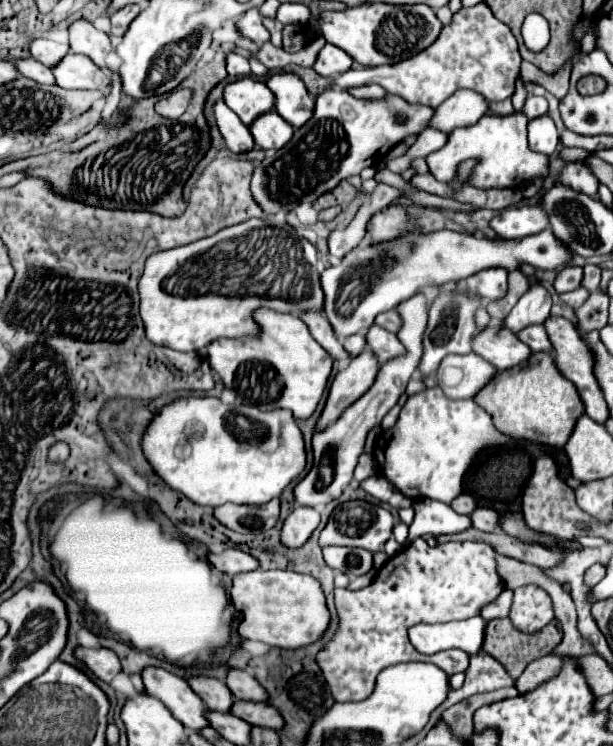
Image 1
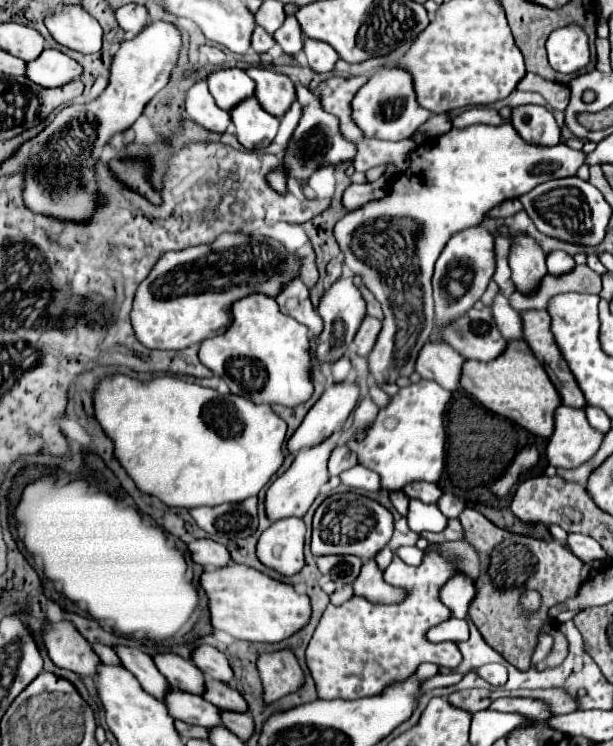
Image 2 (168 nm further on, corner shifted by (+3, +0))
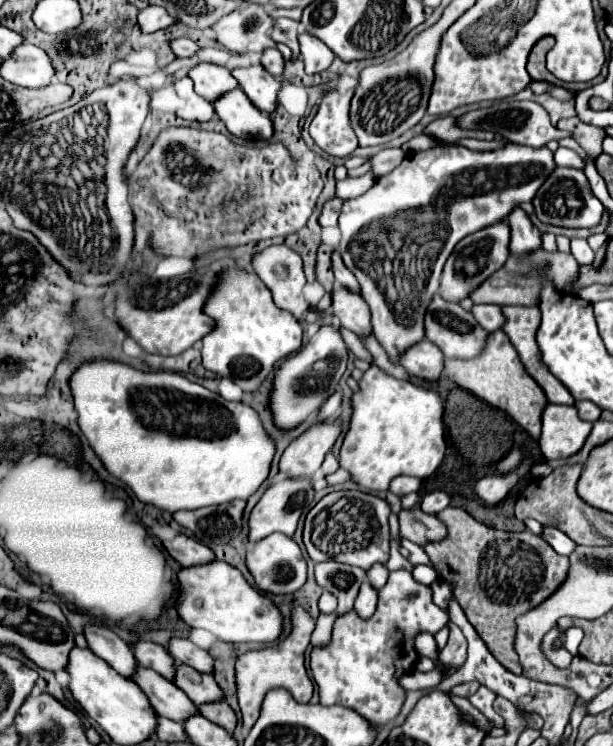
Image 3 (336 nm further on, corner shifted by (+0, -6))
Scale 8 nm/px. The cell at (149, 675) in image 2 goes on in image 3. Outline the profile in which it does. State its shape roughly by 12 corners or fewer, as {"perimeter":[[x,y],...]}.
{"perimeter":[[87,624],[83,634],[93,654],[121,676],[137,660],[111,628]]}

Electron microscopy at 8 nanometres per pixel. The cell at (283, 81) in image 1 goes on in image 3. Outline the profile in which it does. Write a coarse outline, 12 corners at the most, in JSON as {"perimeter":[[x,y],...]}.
{"perimeter":[[261,64],[233,68],[233,78],[263,112],[277,106],[281,82]]}

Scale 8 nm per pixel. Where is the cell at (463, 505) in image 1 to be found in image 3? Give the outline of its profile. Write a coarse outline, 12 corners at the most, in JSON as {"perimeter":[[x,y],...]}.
{"perimeter":[[395,476],[389,490],[397,496],[419,492],[415,476]]}

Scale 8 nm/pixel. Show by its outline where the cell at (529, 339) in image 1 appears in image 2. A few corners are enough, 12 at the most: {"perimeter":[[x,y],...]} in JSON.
{"perimeter":[[502,294],[490,310],[506,340],[524,340],[522,316]]}

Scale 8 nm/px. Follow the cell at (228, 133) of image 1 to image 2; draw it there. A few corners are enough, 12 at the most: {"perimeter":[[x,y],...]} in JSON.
{"perimeter":[[198,82],[186,114],[210,132],[226,132],[230,114],[220,110]]}

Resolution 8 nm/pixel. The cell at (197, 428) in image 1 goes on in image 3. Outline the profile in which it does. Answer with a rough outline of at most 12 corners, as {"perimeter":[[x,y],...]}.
{"perimeter":[[177,372],[69,378],[107,472],[159,510],[247,500],[257,412]]}

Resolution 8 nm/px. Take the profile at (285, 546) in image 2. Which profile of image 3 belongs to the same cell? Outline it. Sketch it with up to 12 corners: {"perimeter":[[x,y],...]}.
{"perimeter":[[271,534],[247,552],[259,590],[293,594],[307,578],[301,548]]}

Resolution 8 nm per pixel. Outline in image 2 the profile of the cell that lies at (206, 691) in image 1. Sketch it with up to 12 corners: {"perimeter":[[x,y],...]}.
{"perimeter":[[176,654],[154,662],[172,688],[202,696],[206,678],[194,662]]}

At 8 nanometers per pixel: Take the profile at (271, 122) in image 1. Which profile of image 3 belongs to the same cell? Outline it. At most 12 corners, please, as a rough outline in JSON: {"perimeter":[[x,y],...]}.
{"perimeter":[[239,88],[213,102],[239,138],[271,140],[273,124]]}

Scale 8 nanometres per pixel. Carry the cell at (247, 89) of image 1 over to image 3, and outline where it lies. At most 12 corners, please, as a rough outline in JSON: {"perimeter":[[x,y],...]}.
{"perimeter":[[201,62],[189,70],[209,102],[239,88],[225,66]]}

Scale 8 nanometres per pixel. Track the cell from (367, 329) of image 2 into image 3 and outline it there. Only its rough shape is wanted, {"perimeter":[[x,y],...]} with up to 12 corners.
{"perimeter":[[347,288],[331,294],[333,316],[357,336],[371,332],[369,306]]}

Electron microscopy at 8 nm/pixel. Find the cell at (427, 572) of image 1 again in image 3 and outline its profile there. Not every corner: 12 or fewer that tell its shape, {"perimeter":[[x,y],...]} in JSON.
{"perimeter":[[389,574],[377,610],[337,618],[311,670],[323,706],[369,724],[403,704],[415,634],[439,632],[431,588]]}

